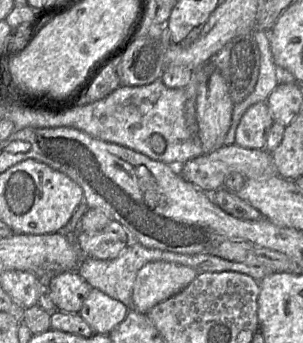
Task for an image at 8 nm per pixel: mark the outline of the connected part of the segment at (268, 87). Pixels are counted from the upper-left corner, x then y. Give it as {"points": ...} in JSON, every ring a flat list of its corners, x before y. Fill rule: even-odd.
{"points":[[256,28,253,33,260,51,259,76,253,92,233,106,231,125,224,139,226,146,235,144,235,132,245,111,253,104,265,102,280,83,280,69,273,60,268,31]]}

